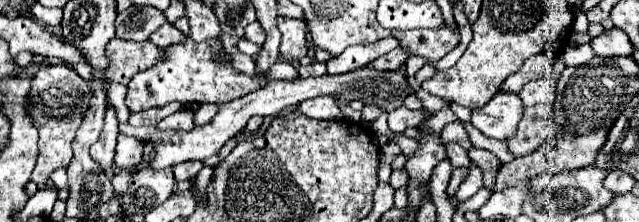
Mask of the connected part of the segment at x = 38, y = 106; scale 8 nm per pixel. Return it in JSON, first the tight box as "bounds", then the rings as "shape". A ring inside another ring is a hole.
{"bounds":[27,64,91,186],"shape":[[[65,64],[43,66],[33,78],[27,98],[27,116],[39,130],[39,156],[31,180],[37,186],[43,186],[53,170],[67,168],[71,162],[71,142],[81,126],[81,120],[85,118],[85,110],[89,110],[91,88],[87,80],[83,80],[73,68]]]}

